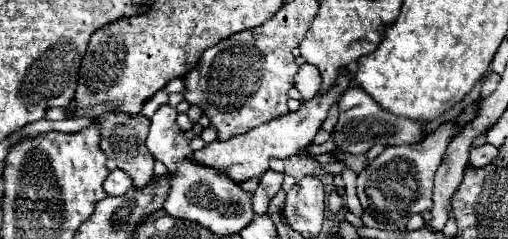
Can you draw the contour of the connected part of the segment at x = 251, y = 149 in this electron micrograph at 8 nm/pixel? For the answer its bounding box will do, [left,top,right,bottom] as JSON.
[189,69,351,183]

